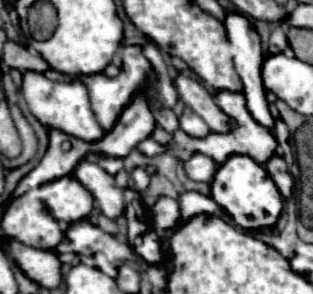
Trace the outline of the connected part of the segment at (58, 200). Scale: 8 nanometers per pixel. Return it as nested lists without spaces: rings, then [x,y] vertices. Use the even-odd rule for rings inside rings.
[[[61,177],[41,185],[37,197],[57,221],[65,223],[77,223],[93,209],[93,195],[75,177]]]

